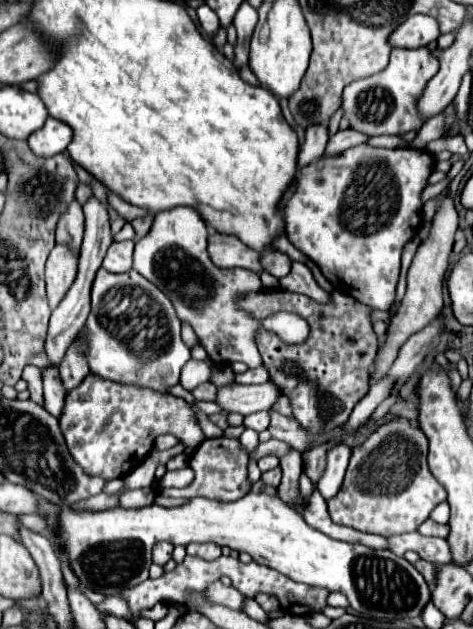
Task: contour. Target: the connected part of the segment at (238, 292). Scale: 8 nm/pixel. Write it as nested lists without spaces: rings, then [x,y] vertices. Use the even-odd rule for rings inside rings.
[[[175,207],[155,215],[151,231],[135,243],[133,269],[157,285],[173,303],[177,317],[191,325],[197,333],[207,357],[218,367],[221,363],[243,361],[247,367],[259,367],[261,355],[255,345],[255,335],[267,323],[267,331],[281,335],[287,343],[303,343],[309,335],[309,325],[295,313],[273,313],[267,318],[255,319],[237,307],[237,299],[261,289],[261,279],[255,271],[233,267],[219,269],[205,249],[207,225],[191,207]]]

